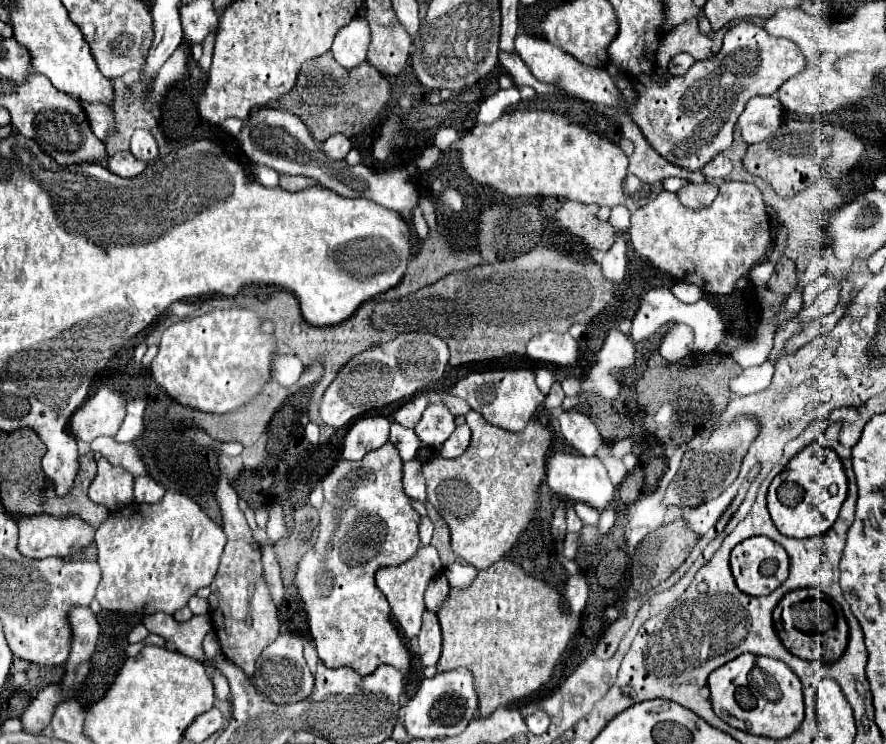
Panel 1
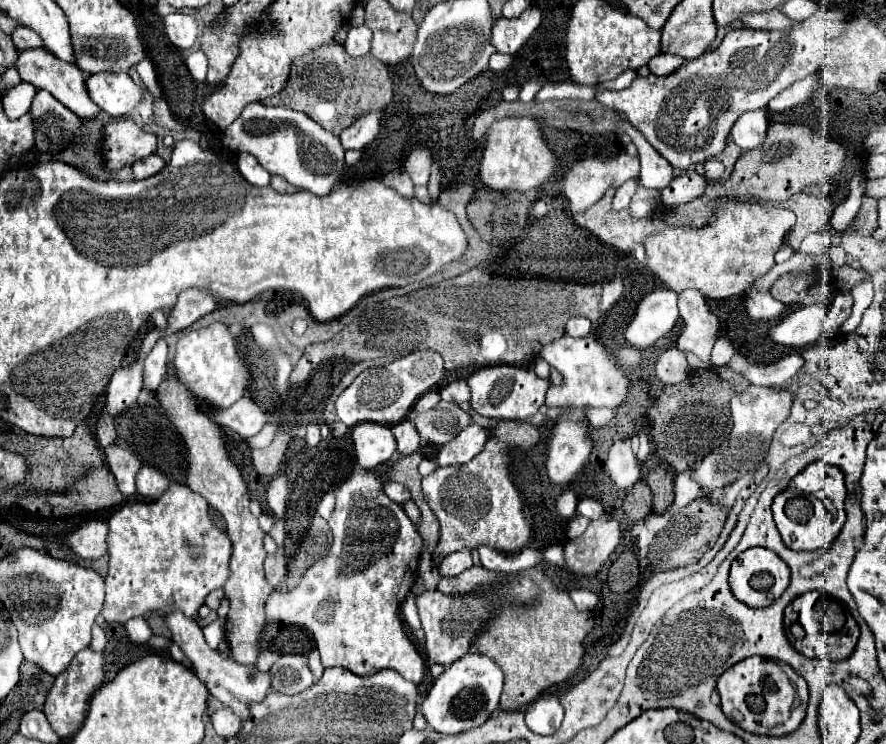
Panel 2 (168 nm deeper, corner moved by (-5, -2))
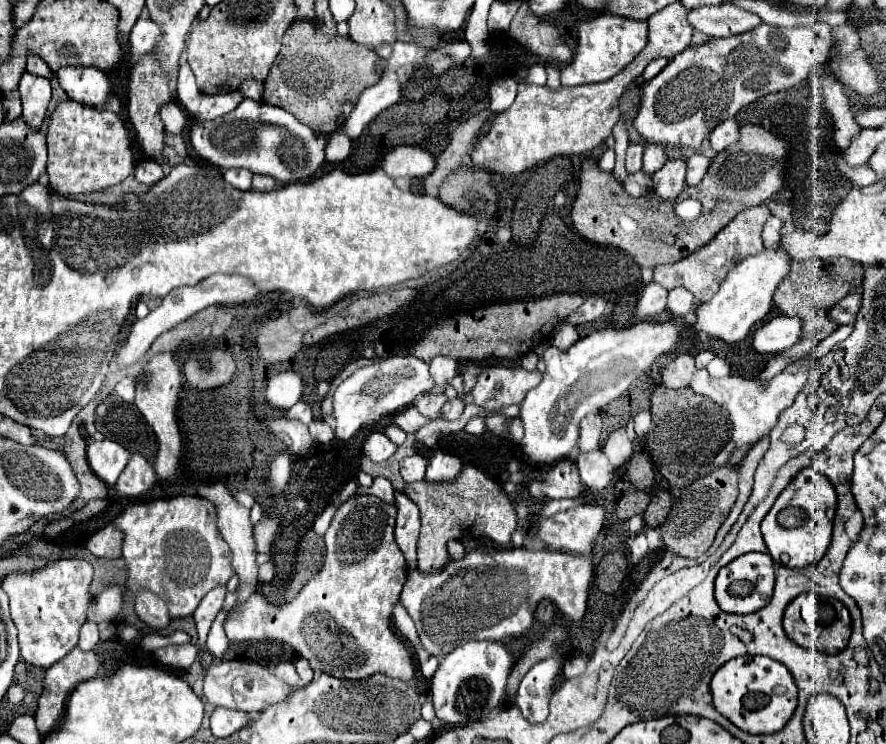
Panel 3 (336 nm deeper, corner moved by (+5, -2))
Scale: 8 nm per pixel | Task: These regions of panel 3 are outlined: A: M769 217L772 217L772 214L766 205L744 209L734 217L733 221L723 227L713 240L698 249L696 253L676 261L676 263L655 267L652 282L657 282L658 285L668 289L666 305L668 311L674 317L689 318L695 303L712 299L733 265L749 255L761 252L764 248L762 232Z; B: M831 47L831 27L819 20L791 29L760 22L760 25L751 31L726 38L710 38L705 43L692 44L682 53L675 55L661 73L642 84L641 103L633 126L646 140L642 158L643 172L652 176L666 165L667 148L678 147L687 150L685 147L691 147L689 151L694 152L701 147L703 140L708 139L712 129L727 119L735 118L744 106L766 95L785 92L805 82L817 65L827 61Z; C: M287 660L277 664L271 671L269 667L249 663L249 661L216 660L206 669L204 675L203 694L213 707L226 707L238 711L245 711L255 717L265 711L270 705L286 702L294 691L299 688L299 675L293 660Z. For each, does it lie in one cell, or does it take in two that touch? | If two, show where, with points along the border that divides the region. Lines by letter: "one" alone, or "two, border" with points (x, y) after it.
A: two, border (669, 291), (677, 286), (682, 286), (691, 293), (695, 302)
B: one
C: two, border (274, 671), (286, 684), (298, 686)

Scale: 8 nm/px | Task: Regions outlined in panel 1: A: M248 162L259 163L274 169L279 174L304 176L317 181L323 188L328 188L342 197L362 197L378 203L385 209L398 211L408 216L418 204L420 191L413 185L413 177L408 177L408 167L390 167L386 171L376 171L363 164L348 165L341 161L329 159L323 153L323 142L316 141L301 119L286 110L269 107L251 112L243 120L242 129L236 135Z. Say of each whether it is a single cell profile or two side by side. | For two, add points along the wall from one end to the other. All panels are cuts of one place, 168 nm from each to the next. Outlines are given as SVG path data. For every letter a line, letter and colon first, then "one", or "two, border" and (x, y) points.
A: one

